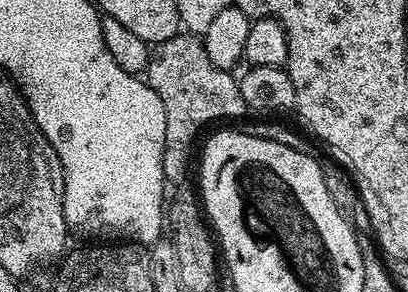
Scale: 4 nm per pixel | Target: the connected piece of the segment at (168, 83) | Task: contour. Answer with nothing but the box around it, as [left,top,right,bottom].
[144,35,247,183]

